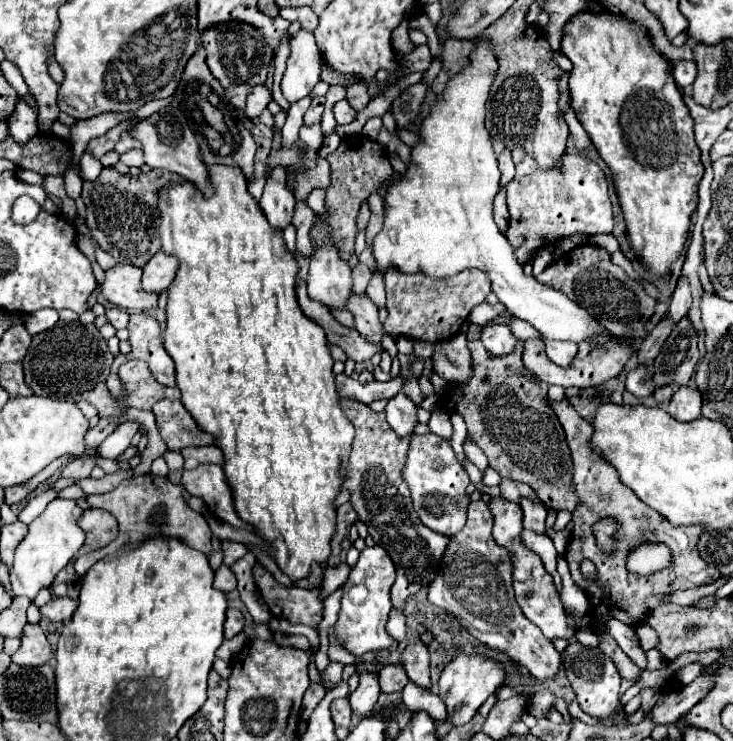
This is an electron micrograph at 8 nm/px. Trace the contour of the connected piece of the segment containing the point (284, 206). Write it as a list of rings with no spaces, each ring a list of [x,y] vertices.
[[[279,165],[271,171],[265,183],[259,205],[271,227],[285,229],[291,223],[295,197],[293,197],[293,191],[287,187],[287,179],[297,169],[299,169],[297,165]]]

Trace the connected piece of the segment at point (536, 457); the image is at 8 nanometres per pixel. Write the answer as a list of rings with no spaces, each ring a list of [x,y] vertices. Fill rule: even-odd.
[[[467,341],[471,349],[471,377],[461,385],[449,385],[441,395],[443,409],[461,415],[467,423],[467,437],[485,451],[489,467],[501,477],[527,483],[539,499],[555,511],[573,511],[577,495],[573,489],[573,463],[563,427],[547,399],[547,383],[535,381],[523,369],[523,341],[515,343],[515,353],[491,357],[483,343]]]

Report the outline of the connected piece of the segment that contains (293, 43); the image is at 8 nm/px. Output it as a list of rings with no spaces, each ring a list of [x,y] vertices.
[[[299,29],[289,41],[291,55],[287,59],[287,69],[283,73],[281,91],[289,103],[295,103],[311,93],[311,89],[321,81],[321,55],[315,45],[311,31]]]

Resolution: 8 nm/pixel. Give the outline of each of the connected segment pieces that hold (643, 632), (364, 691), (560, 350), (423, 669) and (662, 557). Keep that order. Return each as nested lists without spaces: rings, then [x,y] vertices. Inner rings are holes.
[[[639,625],[637,627],[637,635],[639,635],[639,641],[641,641],[643,649],[657,647],[657,635],[655,635],[655,631],[649,625]]]
[[[361,671],[359,673],[359,687],[349,695],[349,701],[351,701],[351,707],[353,711],[357,711],[359,715],[369,715],[377,703],[377,697],[379,697],[379,677],[377,677],[377,671]]]
[[[545,341],[545,353],[553,363],[565,367],[571,365],[571,359],[575,359],[577,345],[573,341]]]
[[[411,641],[403,653],[401,653],[401,665],[405,667],[409,679],[419,685],[429,689],[429,649],[423,645],[423,641]]]
[[[649,541],[649,543],[637,545],[625,557],[625,567],[627,567],[627,571],[631,571],[635,575],[651,575],[651,573],[657,573],[657,571],[665,569],[667,565],[671,565],[671,561],[673,561],[673,555],[667,545]]]

